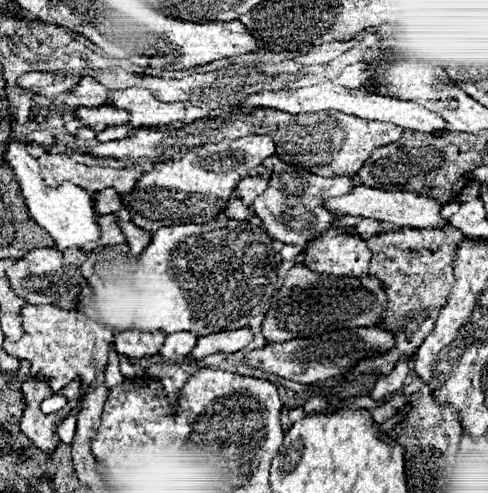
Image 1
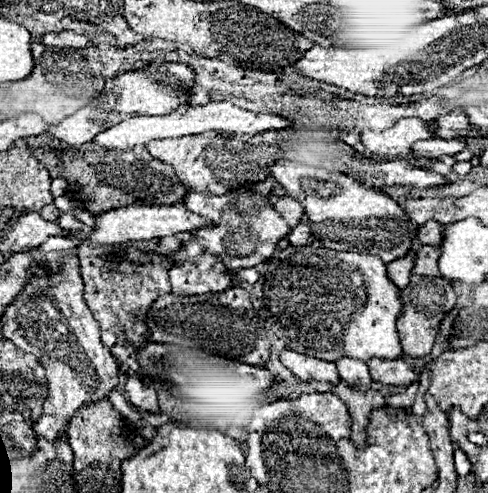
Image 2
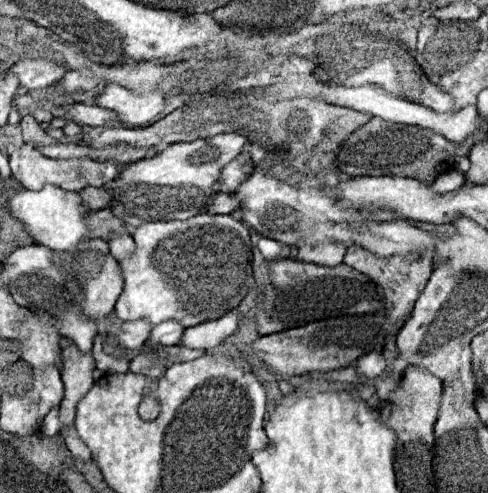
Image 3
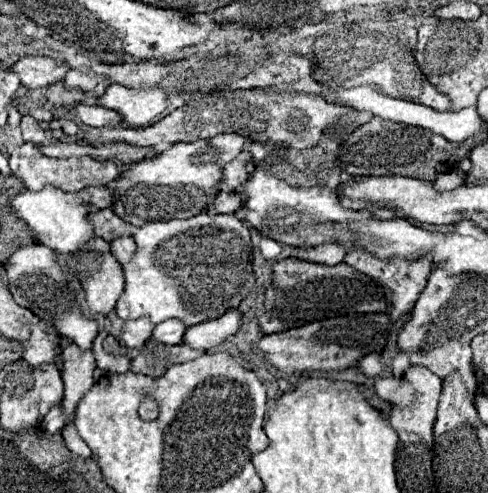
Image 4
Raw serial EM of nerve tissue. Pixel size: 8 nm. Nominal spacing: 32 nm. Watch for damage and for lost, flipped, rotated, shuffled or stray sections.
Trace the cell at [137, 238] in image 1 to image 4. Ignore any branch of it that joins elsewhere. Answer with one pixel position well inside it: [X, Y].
[125, 248]

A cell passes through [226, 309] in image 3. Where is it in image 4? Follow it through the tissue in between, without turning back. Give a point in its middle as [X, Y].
[196, 269]

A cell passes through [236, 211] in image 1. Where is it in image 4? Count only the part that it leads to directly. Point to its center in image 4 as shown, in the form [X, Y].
[227, 203]

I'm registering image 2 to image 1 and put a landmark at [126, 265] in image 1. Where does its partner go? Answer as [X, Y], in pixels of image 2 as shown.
[413, 296]

